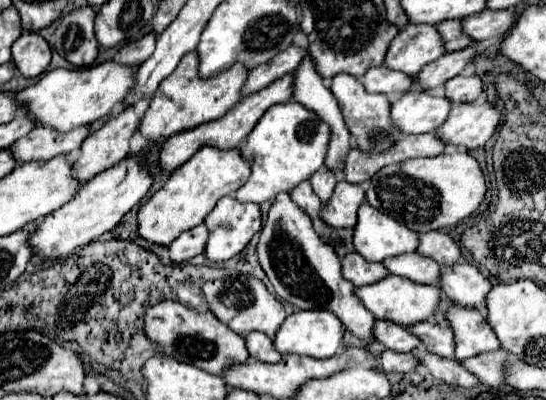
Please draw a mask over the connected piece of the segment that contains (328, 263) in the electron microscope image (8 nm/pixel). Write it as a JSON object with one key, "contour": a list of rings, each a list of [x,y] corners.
{"contour":[[[278,193],[268,211],[266,223],[260,231],[258,259],[270,279],[274,291],[298,309],[326,309],[340,317],[342,325],[360,339],[368,341],[374,317],[356,301],[354,285],[348,285],[340,273],[340,257],[312,225],[312,219],[290,199],[288,193]]]}

